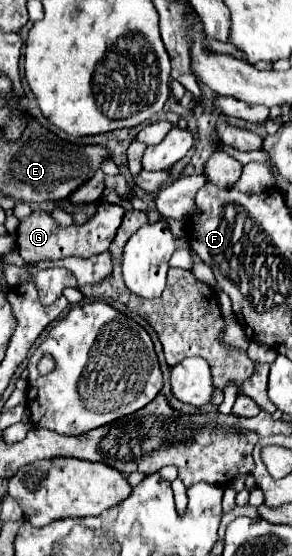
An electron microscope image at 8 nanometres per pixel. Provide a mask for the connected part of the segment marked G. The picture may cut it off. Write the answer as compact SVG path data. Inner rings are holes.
M101 203L97 213L93 215L93 219L89 219L83 225L69 225L69 227L59 227L49 211L41 211L35 209L29 217L25 217L19 227L17 227L17 249L19 255L25 259L25 263L39 263L39 259L63 259L69 255L79 255L79 257L91 257L97 253L103 253L109 249L121 219L123 219L125 211L121 205L115 203Z

